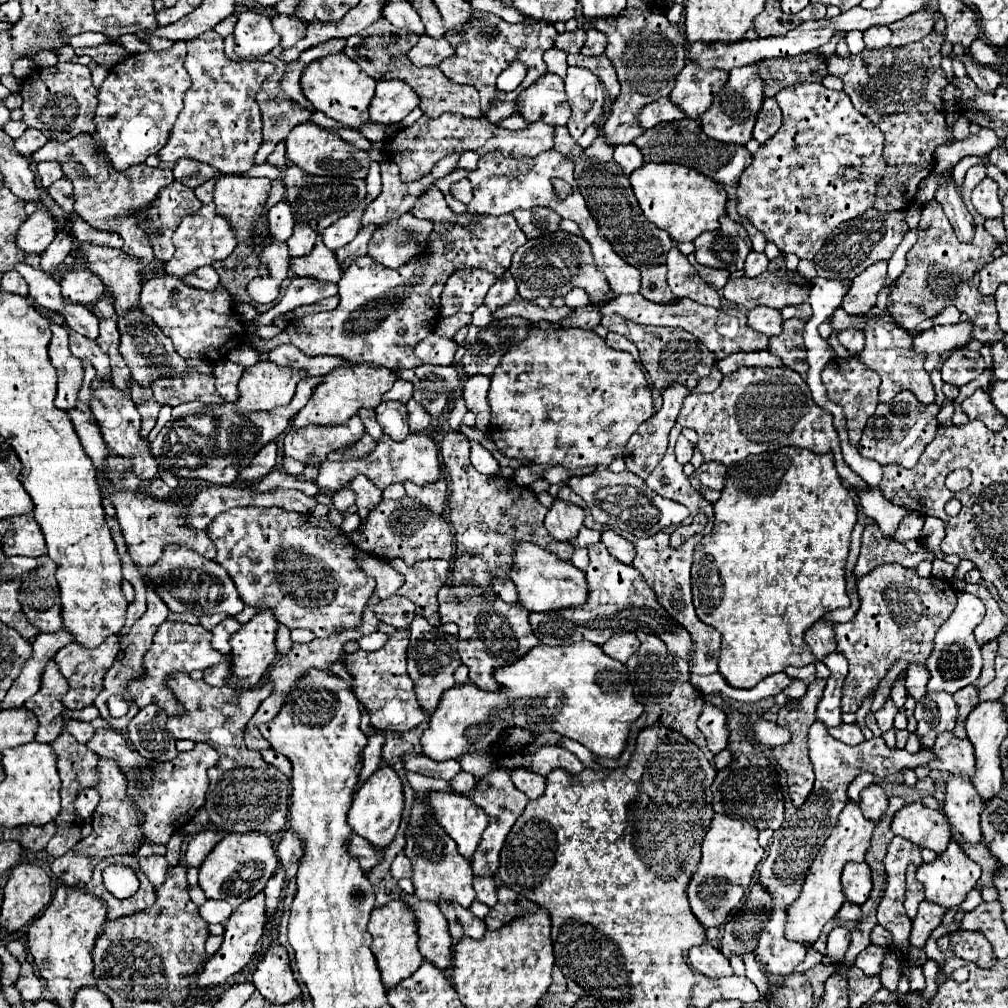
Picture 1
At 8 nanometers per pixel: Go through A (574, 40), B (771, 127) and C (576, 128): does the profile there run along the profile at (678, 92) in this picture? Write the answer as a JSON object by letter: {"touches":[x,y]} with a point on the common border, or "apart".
{"A":"apart","B":"apart","C":"apart"}

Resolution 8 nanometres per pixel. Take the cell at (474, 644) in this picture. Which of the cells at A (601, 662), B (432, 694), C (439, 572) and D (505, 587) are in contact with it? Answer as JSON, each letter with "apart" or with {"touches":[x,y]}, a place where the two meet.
{"A":{"touches":[496,679]},"B":{"touches":[457,649]},"C":{"touches":[438,602]},"D":{"touches":[502,599]}}

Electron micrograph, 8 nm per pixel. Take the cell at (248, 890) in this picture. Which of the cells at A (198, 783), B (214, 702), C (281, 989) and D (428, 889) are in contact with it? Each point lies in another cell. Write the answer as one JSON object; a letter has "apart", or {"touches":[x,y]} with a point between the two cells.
{"A":"apart","B":{"touches":[249,833]},"C":"apart","D":"apart"}

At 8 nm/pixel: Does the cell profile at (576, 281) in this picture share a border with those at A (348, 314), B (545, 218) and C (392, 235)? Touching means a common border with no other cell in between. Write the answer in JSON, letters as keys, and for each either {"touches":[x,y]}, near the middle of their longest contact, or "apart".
{"A":{"touches":[514,253]},"B":{"touches":[543,235]},"C":"apart"}

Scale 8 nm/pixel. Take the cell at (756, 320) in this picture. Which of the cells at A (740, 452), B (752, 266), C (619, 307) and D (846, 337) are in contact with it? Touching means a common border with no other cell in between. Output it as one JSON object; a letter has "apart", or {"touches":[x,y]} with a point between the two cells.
{"A":"apart","B":"apart","C":{"touches":[754,329]},"D":"apart"}

